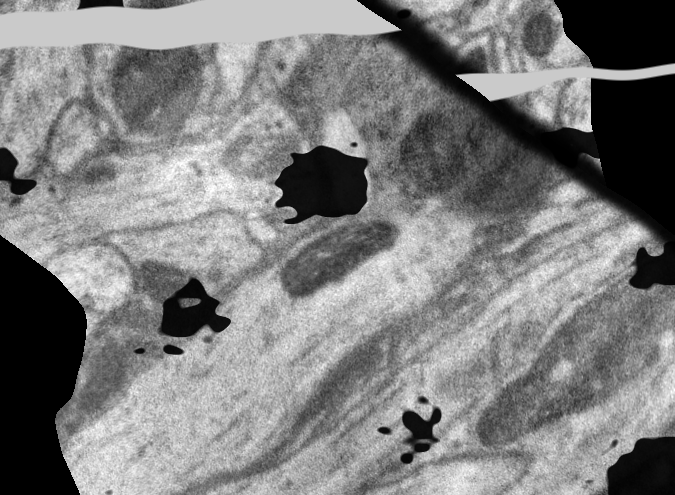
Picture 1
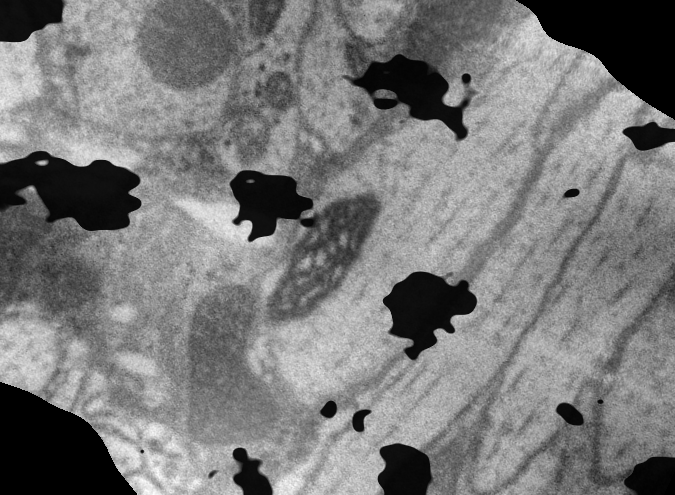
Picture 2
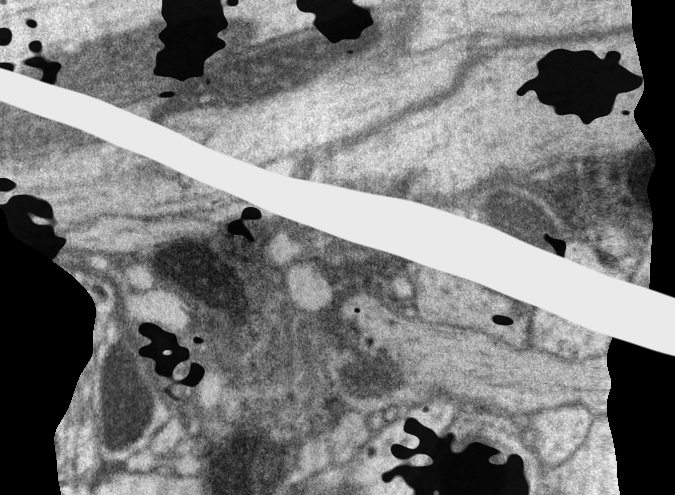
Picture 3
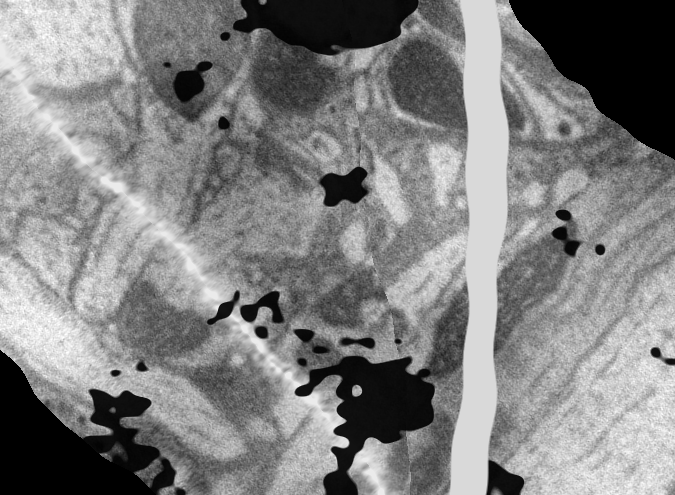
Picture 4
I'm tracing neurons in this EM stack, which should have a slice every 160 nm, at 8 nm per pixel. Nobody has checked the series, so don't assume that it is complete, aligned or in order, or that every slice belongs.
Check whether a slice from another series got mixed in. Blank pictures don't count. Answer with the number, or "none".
none

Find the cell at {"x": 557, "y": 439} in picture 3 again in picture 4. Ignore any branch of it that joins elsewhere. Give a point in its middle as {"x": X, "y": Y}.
{"x": 49, "y": 248}

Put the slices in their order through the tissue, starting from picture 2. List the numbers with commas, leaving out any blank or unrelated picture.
2, 1, 3, 4

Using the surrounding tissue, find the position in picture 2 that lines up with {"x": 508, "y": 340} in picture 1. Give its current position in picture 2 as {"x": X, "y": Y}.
{"x": 424, "y": 411}

